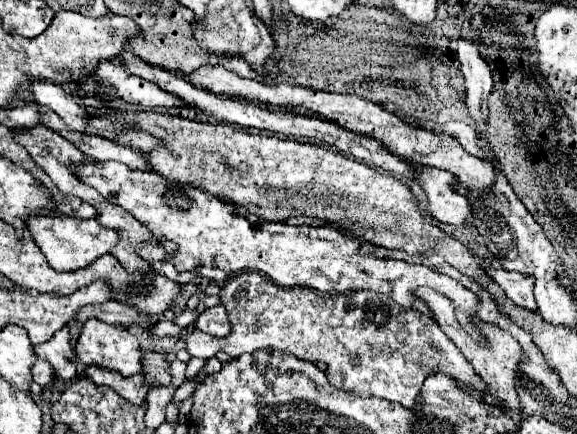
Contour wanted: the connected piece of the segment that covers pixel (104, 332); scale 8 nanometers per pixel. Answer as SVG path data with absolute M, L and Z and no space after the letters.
M89 318L83 324L79 340L75 344L75 354L79 356L79 360L83 364L97 364L97 366L103 366L103 368L109 368L109 370L117 370L123 376L133 376L133 374L141 372L143 354L141 354L141 348L139 348L139 340L133 334L129 334L125 328L105 324L97 318Z

